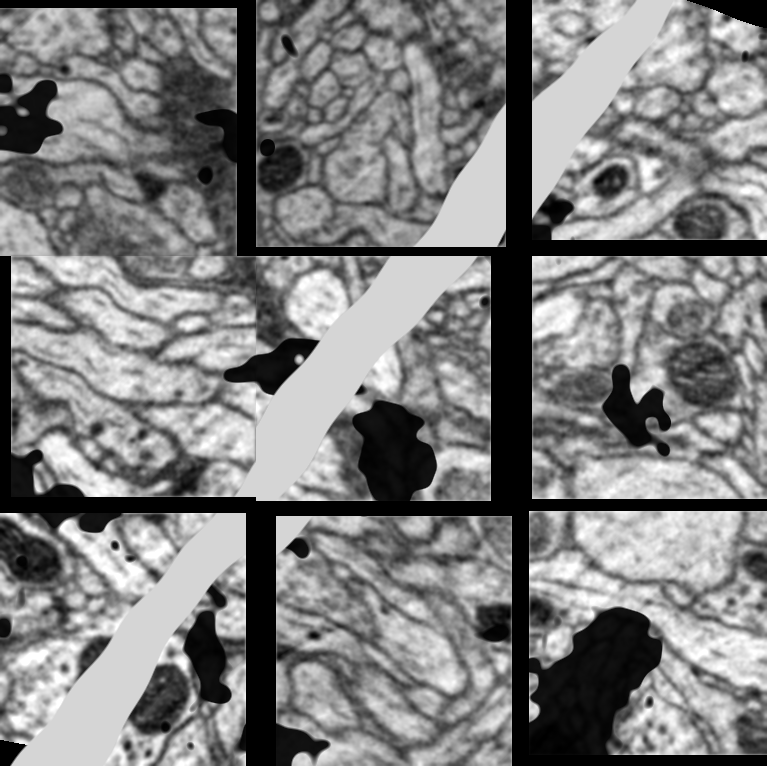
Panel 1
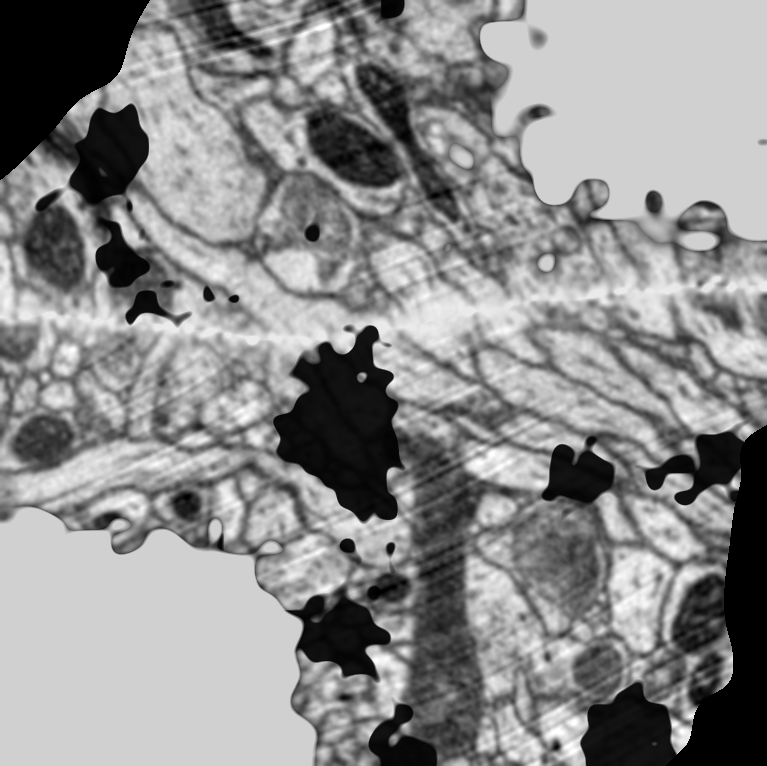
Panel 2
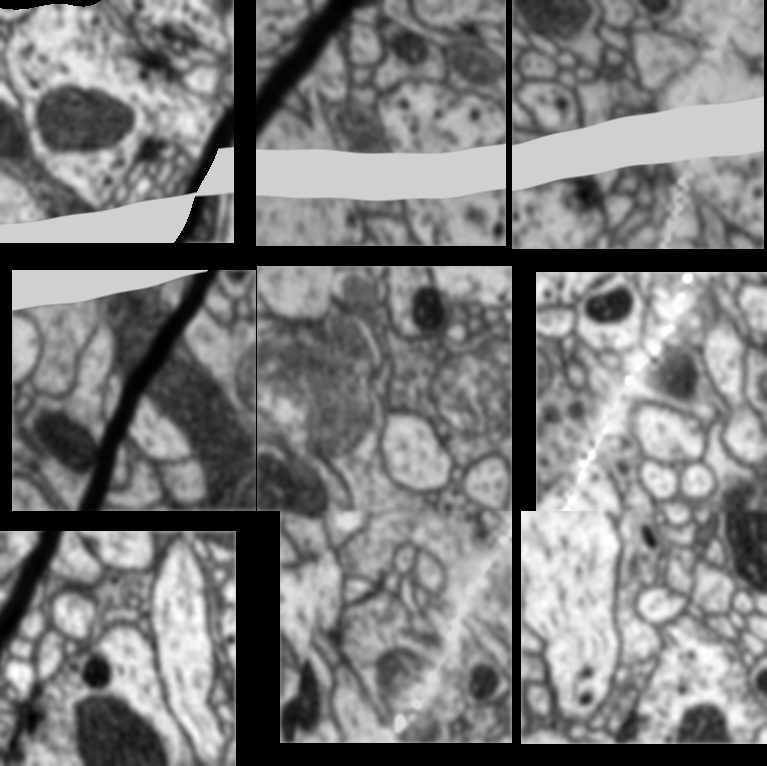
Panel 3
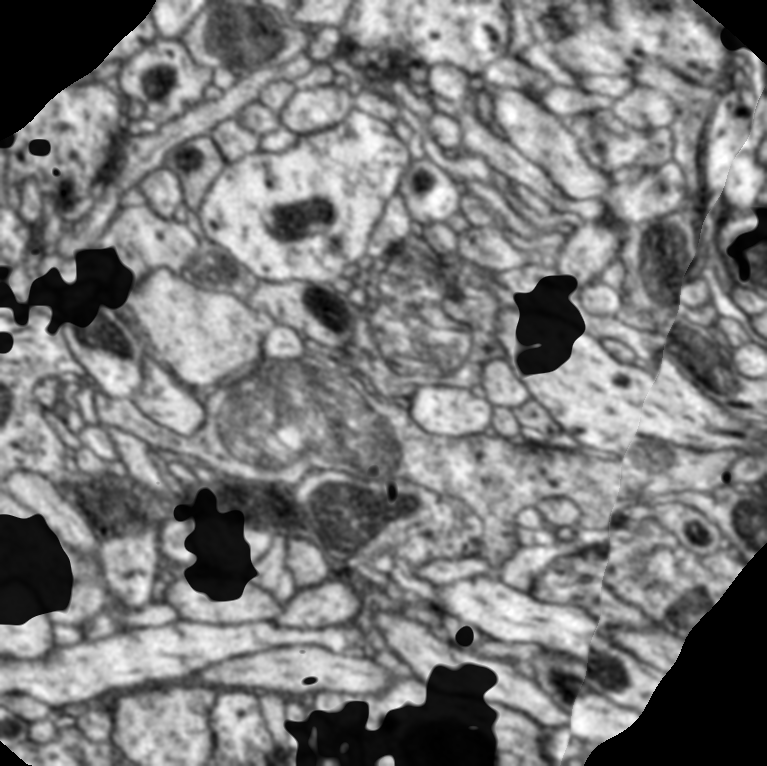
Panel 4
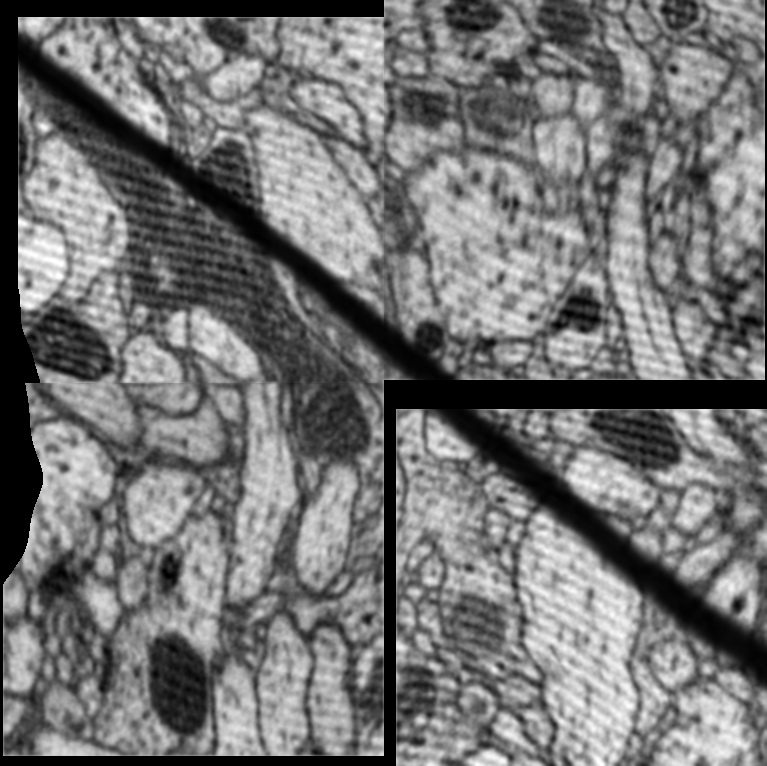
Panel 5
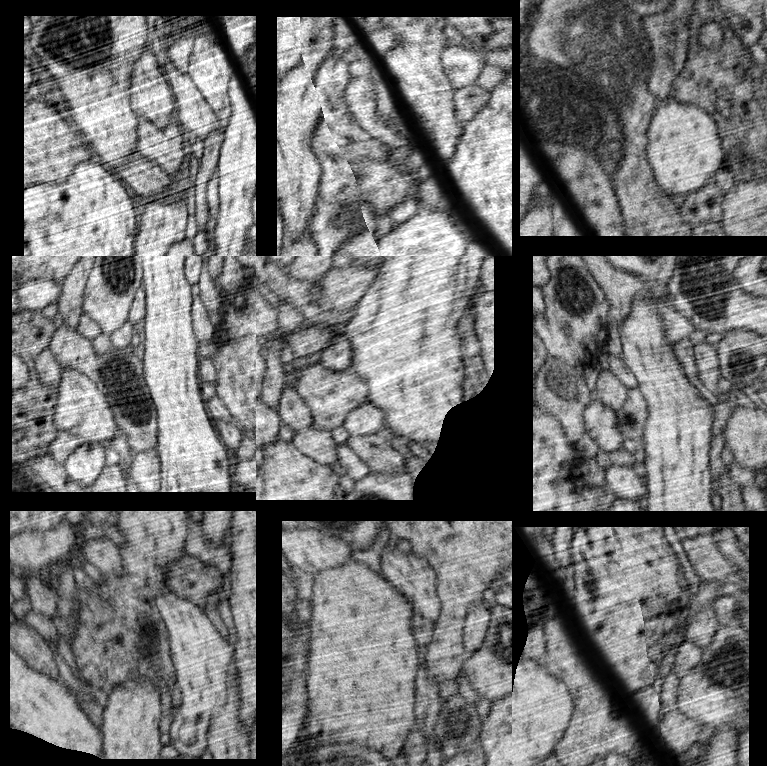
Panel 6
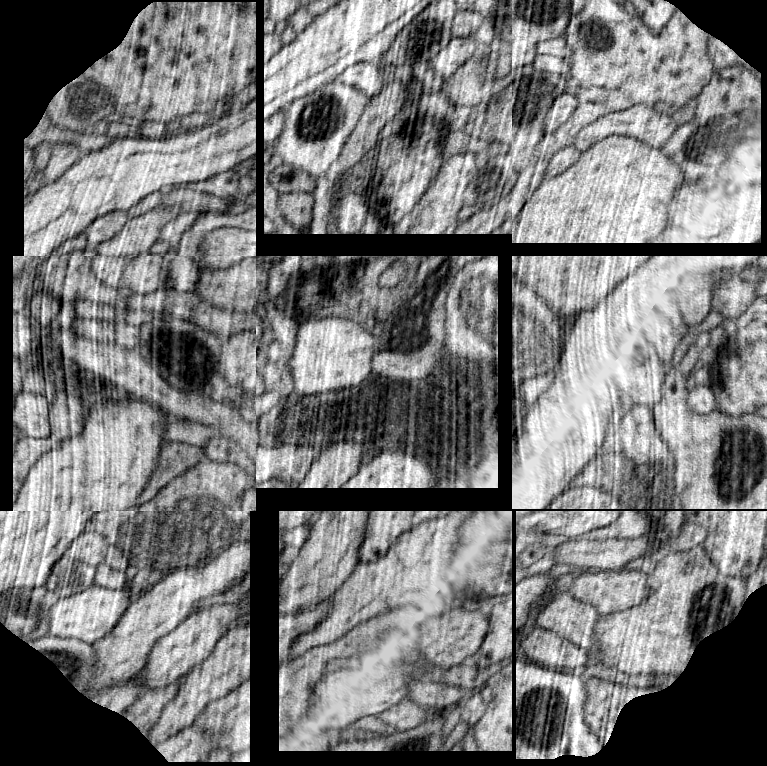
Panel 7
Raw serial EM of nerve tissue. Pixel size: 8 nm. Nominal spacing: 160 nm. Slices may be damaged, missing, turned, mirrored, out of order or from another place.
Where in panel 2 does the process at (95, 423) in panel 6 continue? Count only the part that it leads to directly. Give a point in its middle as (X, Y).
(273, 520)

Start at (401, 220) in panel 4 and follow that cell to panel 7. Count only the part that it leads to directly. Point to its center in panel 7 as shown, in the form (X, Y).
(353, 212)

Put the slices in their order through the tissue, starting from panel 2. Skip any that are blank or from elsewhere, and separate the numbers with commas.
2, 1, 7, 6, 5, 3, 4

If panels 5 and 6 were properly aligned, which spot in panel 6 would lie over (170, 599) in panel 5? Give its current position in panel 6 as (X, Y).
(131, 559)

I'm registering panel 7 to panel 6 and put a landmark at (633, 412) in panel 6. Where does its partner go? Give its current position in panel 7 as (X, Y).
(434, 20)

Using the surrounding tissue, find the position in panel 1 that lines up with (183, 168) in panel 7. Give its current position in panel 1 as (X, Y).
(426, 61)

